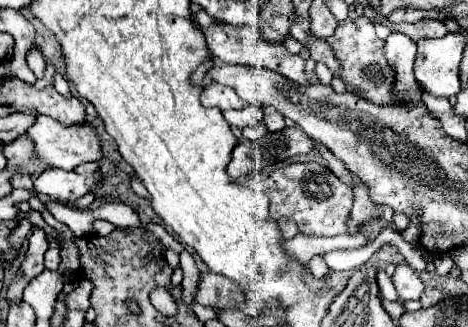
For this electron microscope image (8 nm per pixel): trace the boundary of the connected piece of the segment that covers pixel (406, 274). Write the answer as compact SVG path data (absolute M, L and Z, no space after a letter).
M399 264L395 274L393 274L393 284L397 288L397 294L401 296L403 302L407 300L419 300L425 284L421 282L419 274L409 266L409 264Z

